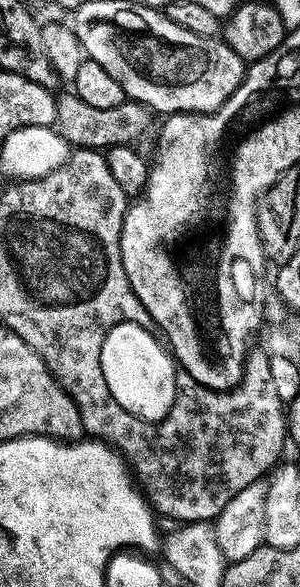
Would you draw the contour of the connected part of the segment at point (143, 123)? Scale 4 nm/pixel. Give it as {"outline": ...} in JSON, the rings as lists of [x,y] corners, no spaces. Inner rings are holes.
{"outline":[[[66,90],[63,96],[56,99],[56,118],[53,127],[75,149],[93,148],[105,150],[121,144],[133,145],[150,128],[152,113],[143,104],[127,99],[120,106],[111,106],[105,110],[84,102],[73,90]]]}

